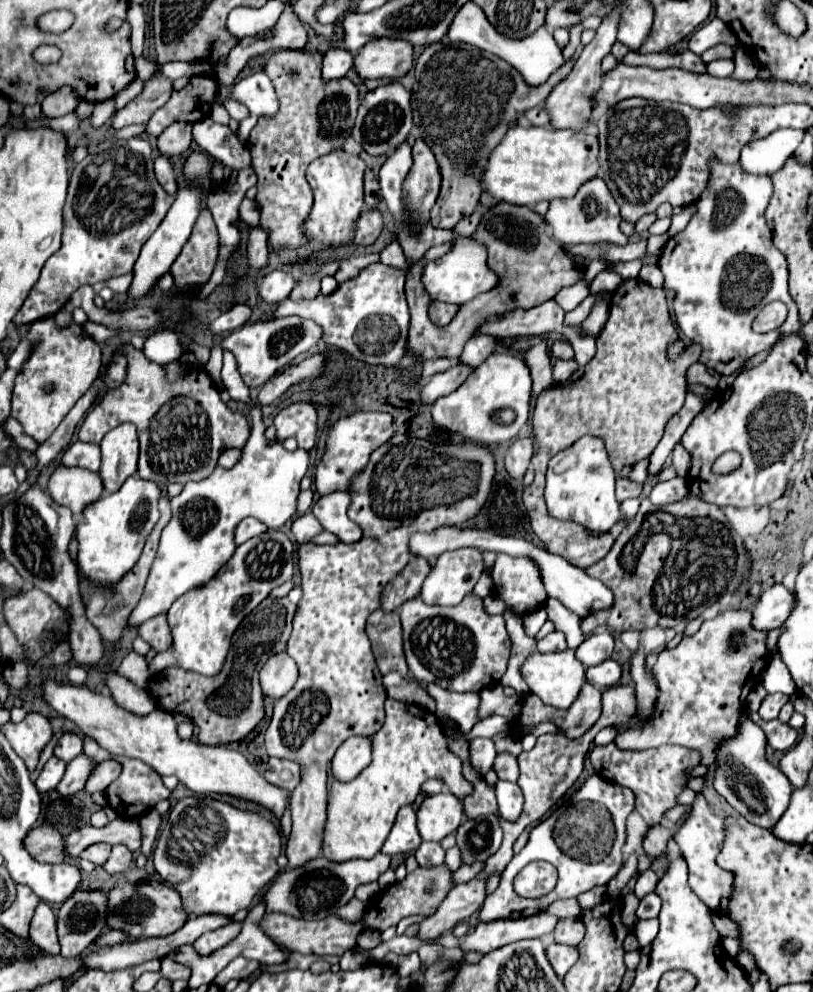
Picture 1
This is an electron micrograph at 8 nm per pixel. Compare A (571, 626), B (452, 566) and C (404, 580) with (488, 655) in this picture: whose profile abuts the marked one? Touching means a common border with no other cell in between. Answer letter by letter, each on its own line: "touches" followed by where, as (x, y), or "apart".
A: apart
B: touches (444, 605)
C: touches (406, 601)

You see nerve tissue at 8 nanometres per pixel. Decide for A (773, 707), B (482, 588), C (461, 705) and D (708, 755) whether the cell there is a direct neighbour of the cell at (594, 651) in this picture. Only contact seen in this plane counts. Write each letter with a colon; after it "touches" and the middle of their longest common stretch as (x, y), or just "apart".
A: apart
B: apart
C: apart
D: apart

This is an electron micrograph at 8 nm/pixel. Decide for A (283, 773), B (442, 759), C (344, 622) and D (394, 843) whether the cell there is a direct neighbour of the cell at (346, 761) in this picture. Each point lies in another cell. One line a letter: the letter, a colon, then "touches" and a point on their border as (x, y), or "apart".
A: apart
B: touches (361, 770)
C: touches (340, 745)
D: apart

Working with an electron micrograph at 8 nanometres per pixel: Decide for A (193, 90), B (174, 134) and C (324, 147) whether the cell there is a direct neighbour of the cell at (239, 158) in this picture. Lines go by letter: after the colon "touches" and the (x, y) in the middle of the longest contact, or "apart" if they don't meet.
A: touches (200, 119)
B: touches (191, 134)
C: touches (250, 154)

